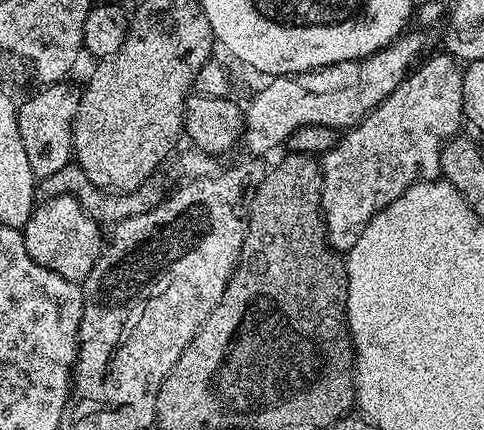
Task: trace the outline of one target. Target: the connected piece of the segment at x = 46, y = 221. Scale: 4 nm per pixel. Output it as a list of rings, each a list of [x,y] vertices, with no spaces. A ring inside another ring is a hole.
[[[71,195],[46,197],[42,202],[42,206],[41,203],[34,205],[23,228],[25,247],[31,260],[63,276],[68,282],[84,283],[103,249],[102,227]]]

